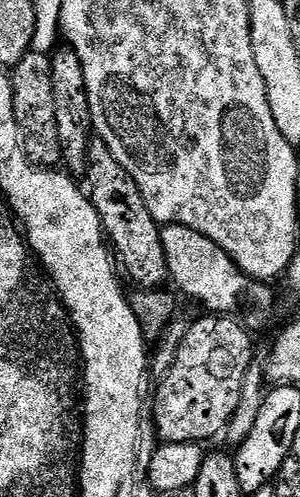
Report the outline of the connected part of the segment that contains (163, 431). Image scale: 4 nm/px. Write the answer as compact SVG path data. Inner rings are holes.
M203 315L203 318L196 323L190 330L189 328L183 334L183 340L179 342L179 348L175 350L175 362L171 364L171 370L162 378L159 390L155 393L155 422L153 428L157 434L158 440L163 443L207 443L210 437L215 437L226 430L227 424L231 421L231 416L237 411L239 400L241 399L241 387L245 383L247 369L253 363L251 357L251 337L252 334L244 329L242 325L233 317L222 315Z

